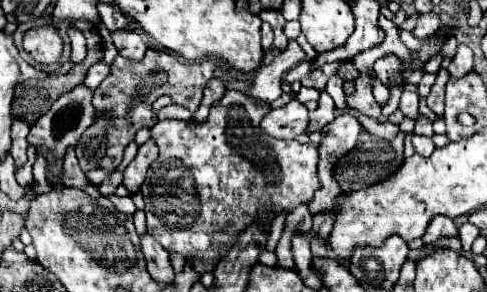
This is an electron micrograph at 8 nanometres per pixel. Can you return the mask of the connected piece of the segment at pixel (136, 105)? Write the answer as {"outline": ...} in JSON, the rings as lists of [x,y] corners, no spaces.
{"outline":[[[149,49],[147,55],[141,61],[131,61],[121,55],[115,57],[111,65],[111,77],[107,77],[97,89],[95,89],[95,113],[107,113],[113,111],[113,125],[107,131],[107,153],[101,161],[101,167],[107,171],[115,171],[117,165],[121,163],[123,149],[129,141],[133,141],[135,133],[145,127],[153,125],[157,119],[151,115],[151,103],[161,97],[163,93],[173,97],[173,103],[187,107],[189,111],[197,111],[203,89],[207,81],[213,77],[215,63],[211,59],[201,61],[201,63],[181,63],[175,59],[171,53],[165,51],[155,51]]]}

